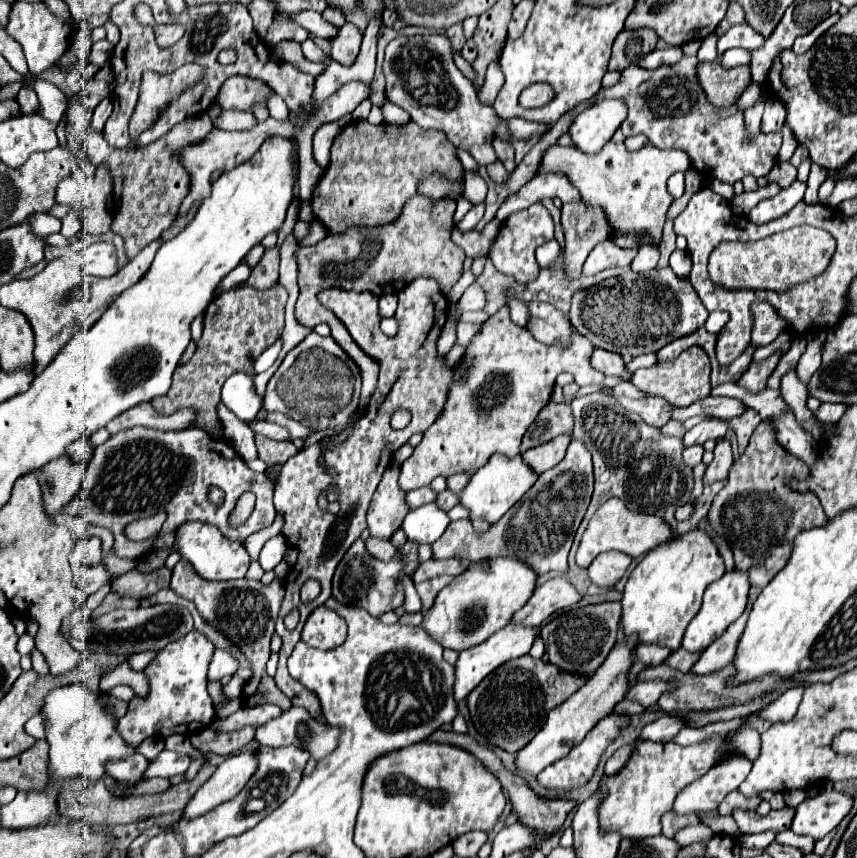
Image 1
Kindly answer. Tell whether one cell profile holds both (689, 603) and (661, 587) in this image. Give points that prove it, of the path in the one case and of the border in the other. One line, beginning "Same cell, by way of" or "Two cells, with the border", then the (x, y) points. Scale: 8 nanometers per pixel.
Same cell, by way of (675, 598)

